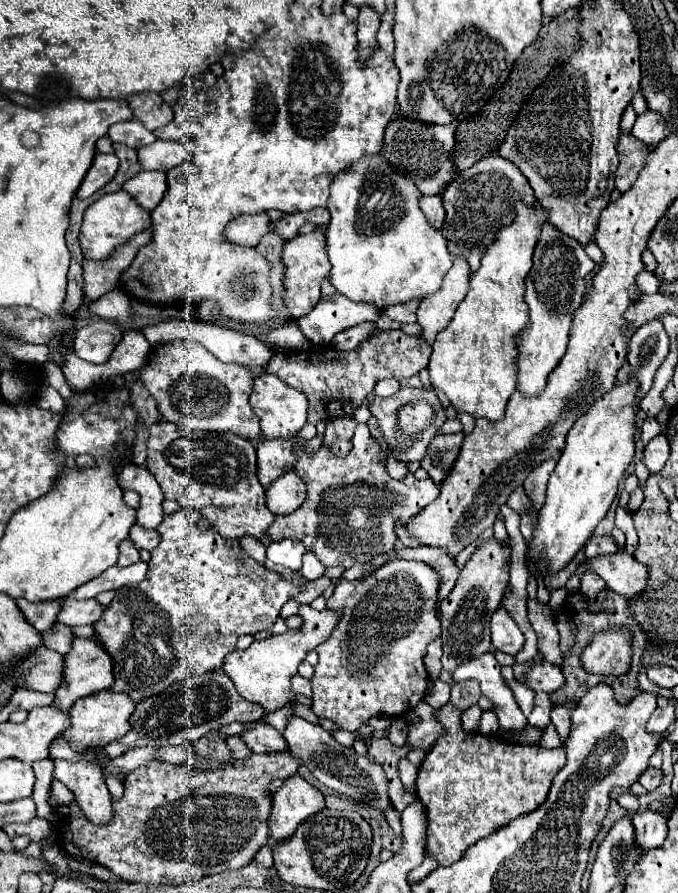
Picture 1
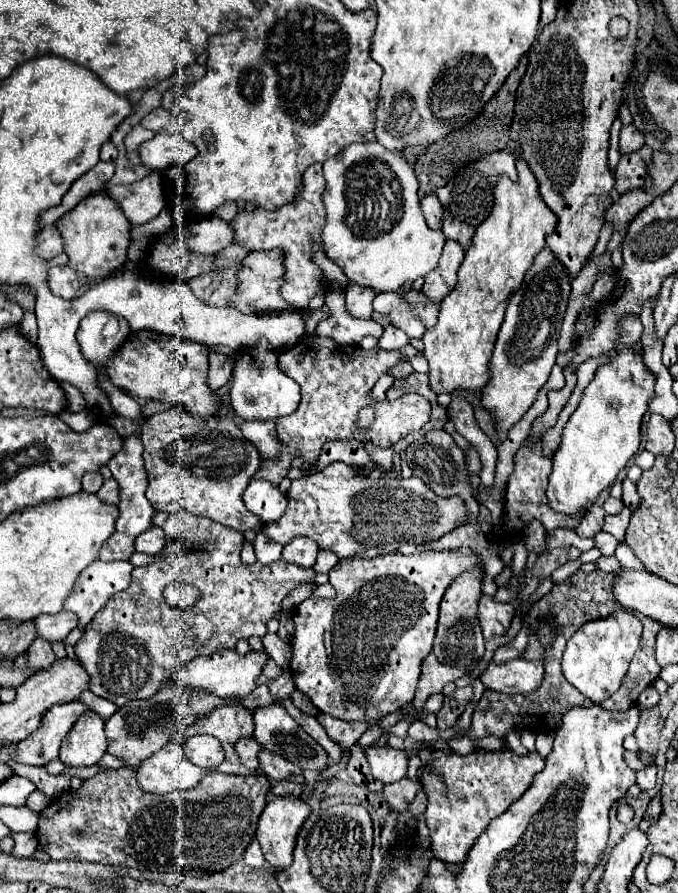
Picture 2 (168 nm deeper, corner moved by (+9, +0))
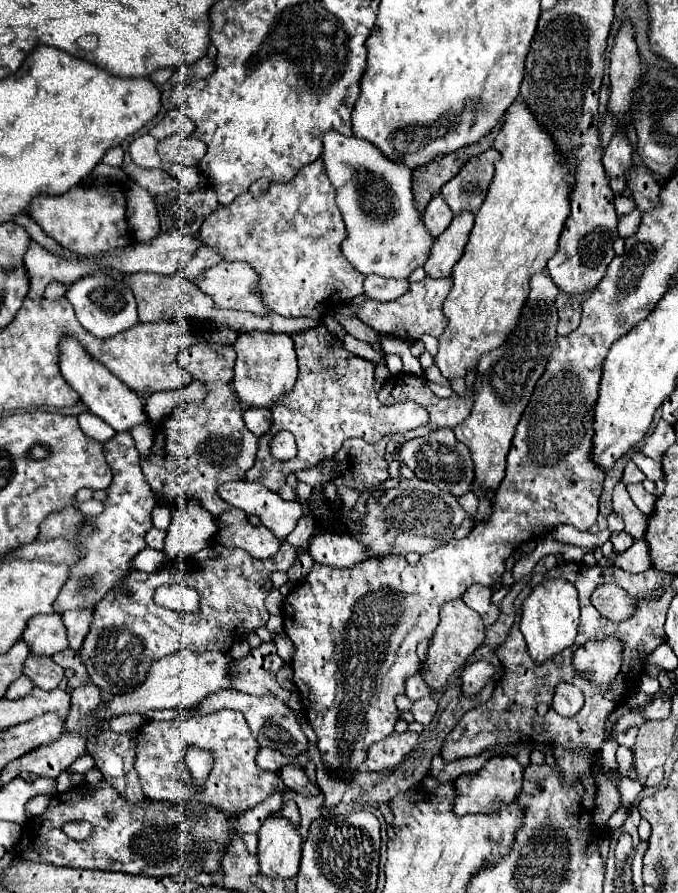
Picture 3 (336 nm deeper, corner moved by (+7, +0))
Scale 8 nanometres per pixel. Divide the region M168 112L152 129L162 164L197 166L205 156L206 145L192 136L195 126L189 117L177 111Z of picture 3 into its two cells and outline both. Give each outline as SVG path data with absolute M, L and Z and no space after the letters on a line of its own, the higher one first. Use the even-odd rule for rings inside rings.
M168 111L152 129L155 139L166 139L170 135L180 134L184 137L192 136L195 126L189 117L177 111Z
M170 135L158 140L157 152L162 164L172 163L187 167L197 166L206 153L206 145L195 136Z

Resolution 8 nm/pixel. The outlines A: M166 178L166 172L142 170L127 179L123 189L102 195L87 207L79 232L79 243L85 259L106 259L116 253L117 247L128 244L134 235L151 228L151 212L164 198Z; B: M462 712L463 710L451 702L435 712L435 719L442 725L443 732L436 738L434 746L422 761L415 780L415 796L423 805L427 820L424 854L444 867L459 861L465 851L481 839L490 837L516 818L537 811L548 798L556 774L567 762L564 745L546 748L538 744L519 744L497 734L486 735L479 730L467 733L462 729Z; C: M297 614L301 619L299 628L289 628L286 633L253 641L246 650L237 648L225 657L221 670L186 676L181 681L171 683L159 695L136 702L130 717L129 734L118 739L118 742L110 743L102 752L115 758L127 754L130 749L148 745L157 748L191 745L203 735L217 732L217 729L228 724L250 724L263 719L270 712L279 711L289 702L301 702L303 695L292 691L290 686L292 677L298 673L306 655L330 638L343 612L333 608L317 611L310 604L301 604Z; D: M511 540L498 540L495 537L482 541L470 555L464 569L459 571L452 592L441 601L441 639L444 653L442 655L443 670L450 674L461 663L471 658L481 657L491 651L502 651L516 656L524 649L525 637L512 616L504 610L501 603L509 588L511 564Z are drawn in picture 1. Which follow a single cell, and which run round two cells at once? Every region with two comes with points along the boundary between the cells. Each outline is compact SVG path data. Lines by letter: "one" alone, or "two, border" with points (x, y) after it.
A: two, border (122, 189), (136, 201), (150, 212)
B: one
C: two, border (221, 670), (230, 677), (235, 689), (244, 698), (259, 705), (267, 713)
D: two, border (500, 605), (490, 617), (490, 645), (492, 650)

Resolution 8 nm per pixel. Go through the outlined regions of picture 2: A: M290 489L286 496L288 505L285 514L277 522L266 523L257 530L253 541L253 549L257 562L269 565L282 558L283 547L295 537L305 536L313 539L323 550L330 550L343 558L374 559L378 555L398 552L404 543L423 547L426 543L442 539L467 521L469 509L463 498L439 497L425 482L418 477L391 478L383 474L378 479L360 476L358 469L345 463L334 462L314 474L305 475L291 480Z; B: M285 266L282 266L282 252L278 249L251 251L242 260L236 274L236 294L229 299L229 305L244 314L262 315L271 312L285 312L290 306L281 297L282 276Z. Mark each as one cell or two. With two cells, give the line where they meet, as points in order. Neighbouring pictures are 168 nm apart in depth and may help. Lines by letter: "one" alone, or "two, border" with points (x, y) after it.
A: two, border (261, 528), (273, 541), (283, 546)
B: one

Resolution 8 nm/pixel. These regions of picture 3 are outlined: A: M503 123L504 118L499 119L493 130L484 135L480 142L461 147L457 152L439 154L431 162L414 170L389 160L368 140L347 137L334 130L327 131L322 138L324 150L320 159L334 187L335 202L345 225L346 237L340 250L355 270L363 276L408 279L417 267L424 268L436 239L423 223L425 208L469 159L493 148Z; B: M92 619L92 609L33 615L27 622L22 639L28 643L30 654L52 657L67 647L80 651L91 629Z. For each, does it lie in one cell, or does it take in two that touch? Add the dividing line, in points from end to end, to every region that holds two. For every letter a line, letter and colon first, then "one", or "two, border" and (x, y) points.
A: two, border (413, 170), (411, 189), (415, 206), (421, 214)
B: two, border (61, 614), (65, 630), (68, 646)

